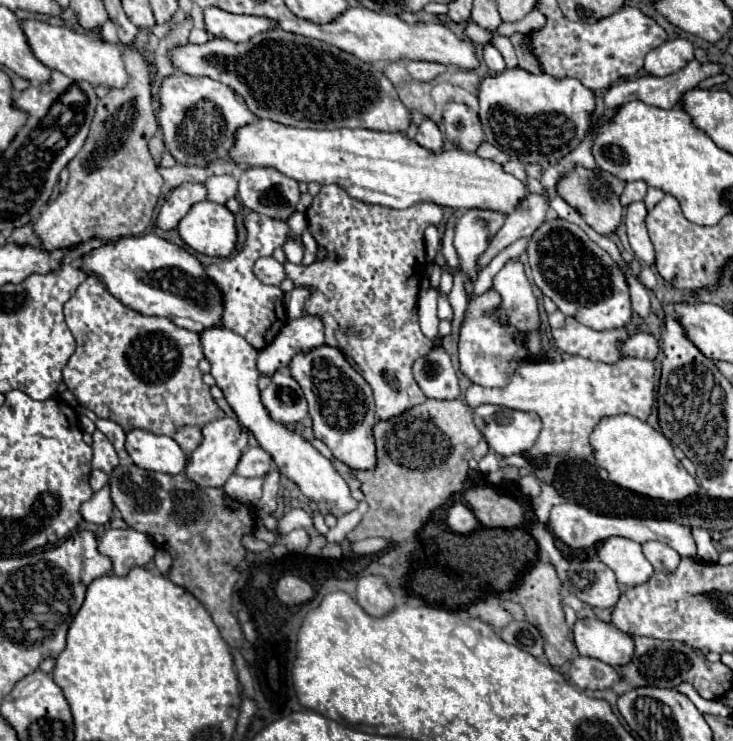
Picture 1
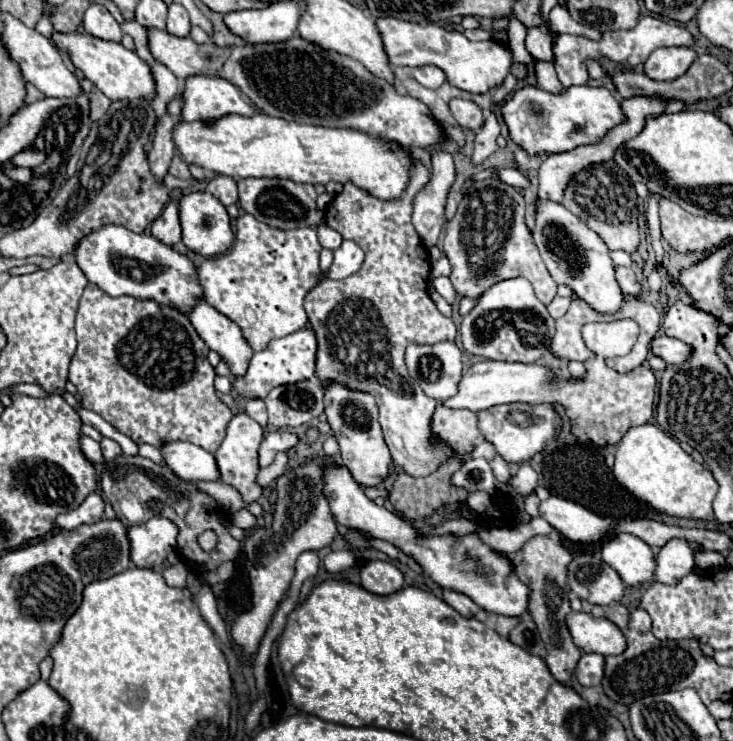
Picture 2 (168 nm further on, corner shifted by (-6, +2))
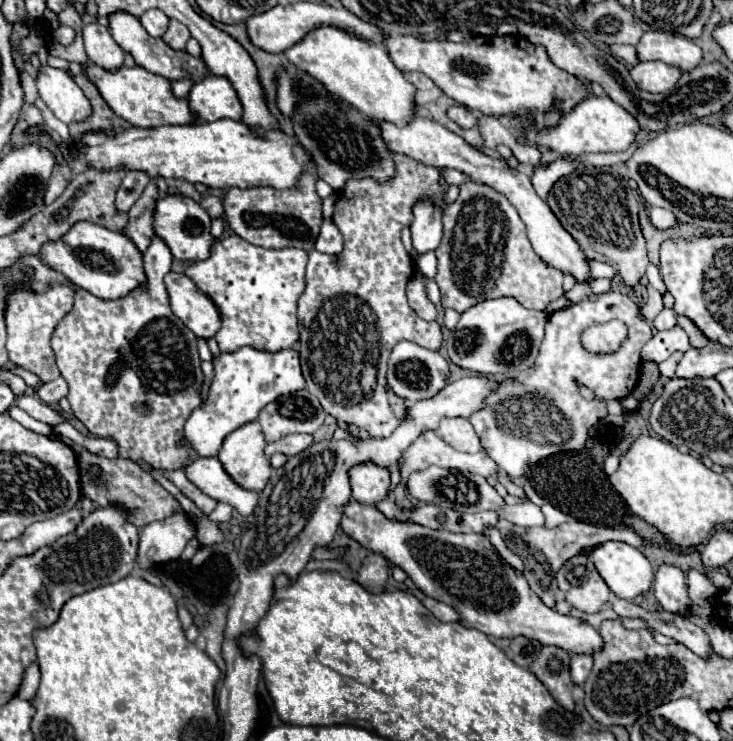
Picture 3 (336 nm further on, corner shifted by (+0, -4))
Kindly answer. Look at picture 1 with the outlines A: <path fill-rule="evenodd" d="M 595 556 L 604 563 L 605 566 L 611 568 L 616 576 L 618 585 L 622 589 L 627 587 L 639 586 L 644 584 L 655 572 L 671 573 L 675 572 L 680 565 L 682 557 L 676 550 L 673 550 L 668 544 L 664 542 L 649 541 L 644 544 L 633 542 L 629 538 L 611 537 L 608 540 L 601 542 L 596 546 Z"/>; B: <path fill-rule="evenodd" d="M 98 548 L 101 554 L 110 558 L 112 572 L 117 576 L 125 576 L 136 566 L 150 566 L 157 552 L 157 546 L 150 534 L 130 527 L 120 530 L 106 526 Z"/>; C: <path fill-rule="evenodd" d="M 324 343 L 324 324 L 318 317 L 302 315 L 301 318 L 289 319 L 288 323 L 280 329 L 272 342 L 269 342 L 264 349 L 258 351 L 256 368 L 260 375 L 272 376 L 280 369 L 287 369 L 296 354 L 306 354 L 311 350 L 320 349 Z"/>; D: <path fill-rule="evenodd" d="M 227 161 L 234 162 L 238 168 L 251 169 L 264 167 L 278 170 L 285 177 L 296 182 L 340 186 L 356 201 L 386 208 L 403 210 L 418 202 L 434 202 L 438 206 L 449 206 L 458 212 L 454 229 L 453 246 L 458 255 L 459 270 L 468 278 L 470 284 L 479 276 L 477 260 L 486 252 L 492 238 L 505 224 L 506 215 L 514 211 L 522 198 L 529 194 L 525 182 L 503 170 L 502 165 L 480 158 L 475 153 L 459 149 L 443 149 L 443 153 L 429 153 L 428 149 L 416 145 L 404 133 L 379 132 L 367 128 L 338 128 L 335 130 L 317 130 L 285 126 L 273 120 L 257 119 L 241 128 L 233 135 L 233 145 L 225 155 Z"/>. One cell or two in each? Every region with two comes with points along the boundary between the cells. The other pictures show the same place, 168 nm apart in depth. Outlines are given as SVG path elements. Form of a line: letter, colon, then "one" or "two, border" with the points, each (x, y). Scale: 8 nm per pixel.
A: two, border (641, 544), (643, 555), (655, 570)
B: one
C: one
D: two, border (458, 212), (465, 208), (479, 207), (498, 210), (505, 215)

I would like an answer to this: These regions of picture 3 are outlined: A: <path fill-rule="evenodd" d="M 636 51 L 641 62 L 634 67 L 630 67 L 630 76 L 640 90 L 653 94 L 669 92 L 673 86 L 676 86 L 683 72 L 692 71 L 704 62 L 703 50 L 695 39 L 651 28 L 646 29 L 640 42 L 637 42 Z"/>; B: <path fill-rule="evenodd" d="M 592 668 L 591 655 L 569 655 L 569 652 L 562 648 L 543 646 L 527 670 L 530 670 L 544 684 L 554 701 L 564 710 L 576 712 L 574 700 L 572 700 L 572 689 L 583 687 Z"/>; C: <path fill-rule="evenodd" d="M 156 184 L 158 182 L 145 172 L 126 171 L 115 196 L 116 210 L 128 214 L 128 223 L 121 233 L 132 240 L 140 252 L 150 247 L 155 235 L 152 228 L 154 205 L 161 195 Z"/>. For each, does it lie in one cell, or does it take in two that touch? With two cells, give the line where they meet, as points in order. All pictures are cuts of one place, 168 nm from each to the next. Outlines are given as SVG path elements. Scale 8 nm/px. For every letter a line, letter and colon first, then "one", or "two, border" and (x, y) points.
A: two, border (641, 61), (663, 61), (670, 66), (675, 66), (681, 73)
B: two, border (571, 655), (568, 665), (571, 679), (576, 687)
C: two, border (152, 180), (139, 197), (126, 212)

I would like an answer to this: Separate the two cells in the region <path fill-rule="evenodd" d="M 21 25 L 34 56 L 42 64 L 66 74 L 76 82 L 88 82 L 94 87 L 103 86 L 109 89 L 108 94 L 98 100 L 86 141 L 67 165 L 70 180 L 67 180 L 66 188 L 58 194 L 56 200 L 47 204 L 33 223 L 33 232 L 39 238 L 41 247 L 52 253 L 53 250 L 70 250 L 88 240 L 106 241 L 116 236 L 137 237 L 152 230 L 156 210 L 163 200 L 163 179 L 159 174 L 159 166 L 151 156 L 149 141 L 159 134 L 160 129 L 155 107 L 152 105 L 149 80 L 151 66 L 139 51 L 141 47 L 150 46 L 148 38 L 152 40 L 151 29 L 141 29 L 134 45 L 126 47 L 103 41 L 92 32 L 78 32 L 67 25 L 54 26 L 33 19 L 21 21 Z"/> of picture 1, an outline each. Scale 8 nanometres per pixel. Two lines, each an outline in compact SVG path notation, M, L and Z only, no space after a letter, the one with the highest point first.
M33 19L21 21L21 25L34 56L48 68L58 70L76 82L88 82L94 87L124 89L129 84L120 45L103 41L92 32L78 32L67 25L54 26Z
M141 29L133 46L120 46L129 74L129 84L124 89L109 89L108 94L98 100L88 137L78 154L67 165L70 180L67 180L66 188L58 194L56 200L47 204L40 217L33 223L34 235L39 238L41 247L46 252L70 250L88 240L106 241L116 236L137 237L152 230L154 226L156 210L163 200L163 179L149 149L149 141L159 134L160 129L155 107L152 105L149 80L151 66L139 51L141 47L150 46L148 38L152 40L151 29Z

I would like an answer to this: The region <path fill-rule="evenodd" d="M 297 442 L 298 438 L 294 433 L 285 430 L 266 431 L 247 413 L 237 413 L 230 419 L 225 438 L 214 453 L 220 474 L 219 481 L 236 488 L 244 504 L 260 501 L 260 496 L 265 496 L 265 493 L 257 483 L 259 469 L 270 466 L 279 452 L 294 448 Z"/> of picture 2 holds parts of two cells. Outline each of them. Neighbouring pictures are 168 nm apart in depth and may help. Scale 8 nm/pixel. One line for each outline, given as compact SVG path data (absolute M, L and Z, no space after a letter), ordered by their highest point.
M237 413L230 419L225 438L214 453L214 458L218 465L218 473L220 474L219 481L236 488L238 493L241 494L244 504L247 505L260 501L262 500L260 496L265 496L262 488L258 486L257 475L259 472L258 450L266 432L247 413Z
M285 430L267 431L258 450L259 469L270 466L279 452L294 448L297 442L294 433Z

